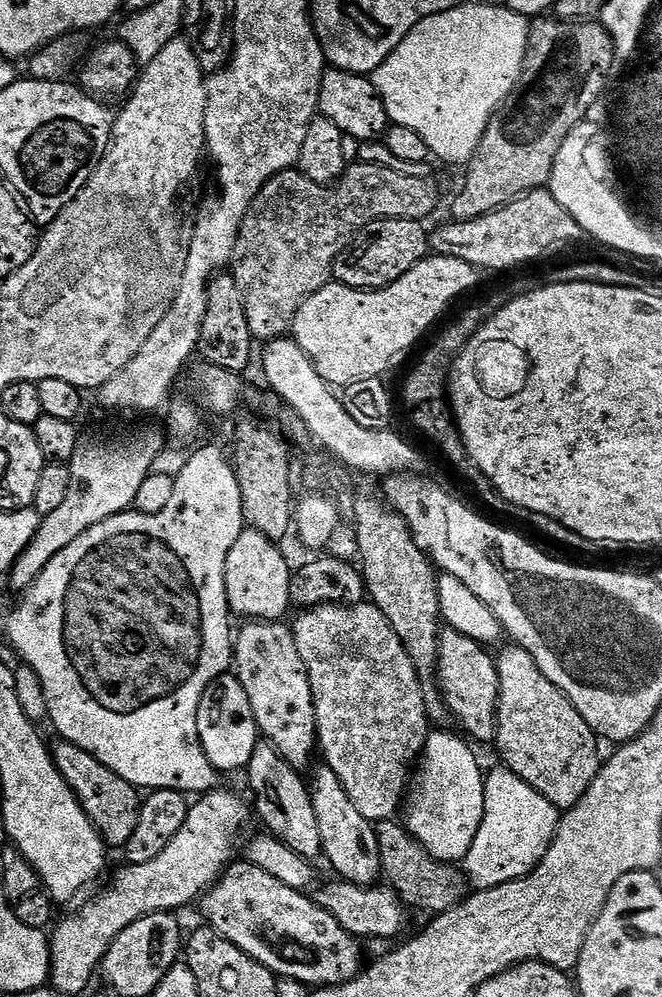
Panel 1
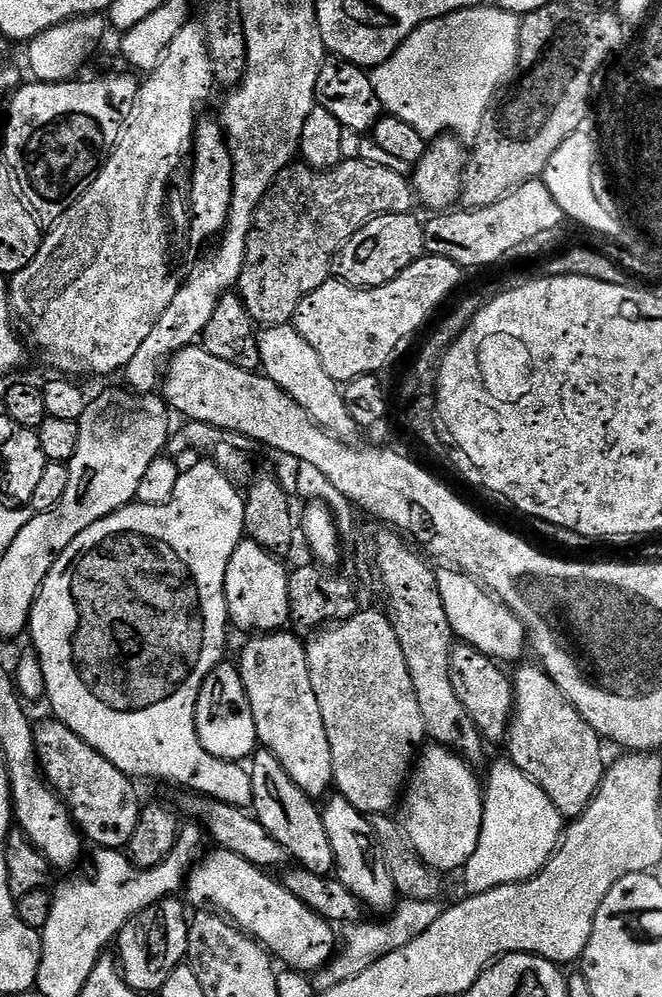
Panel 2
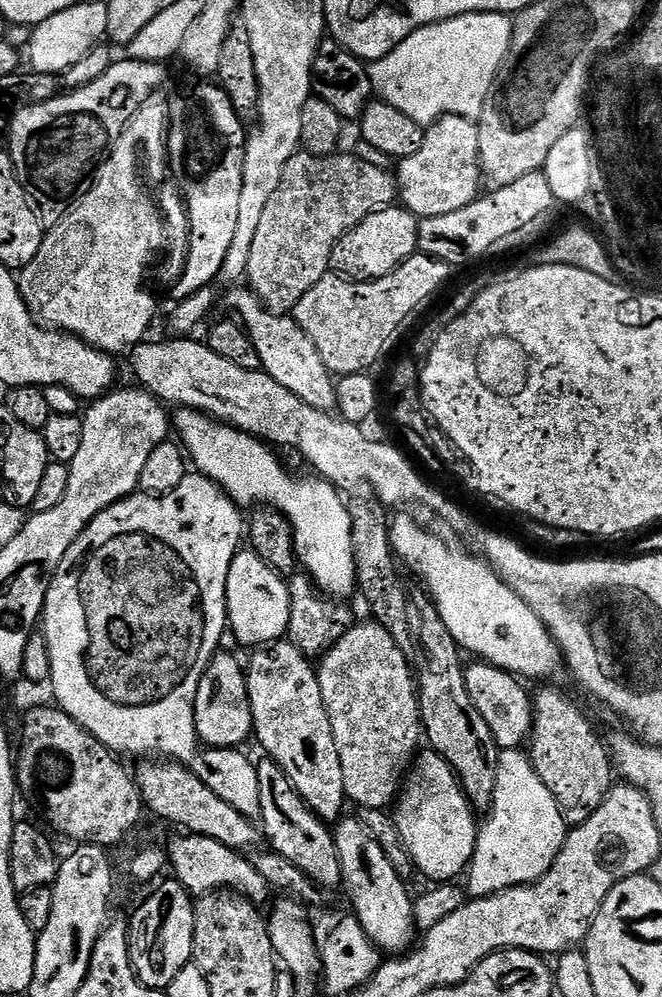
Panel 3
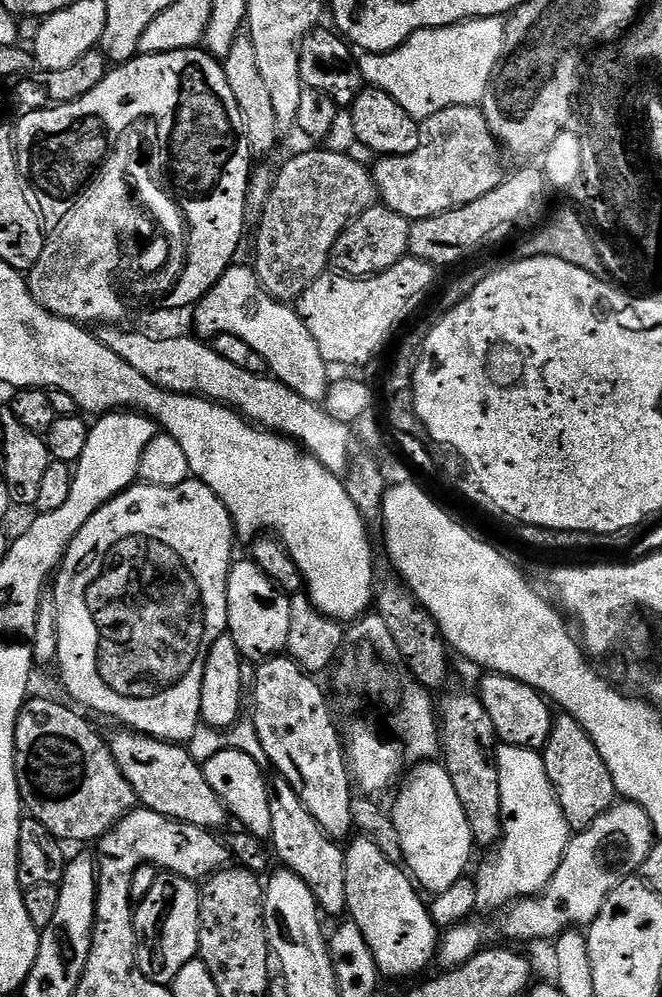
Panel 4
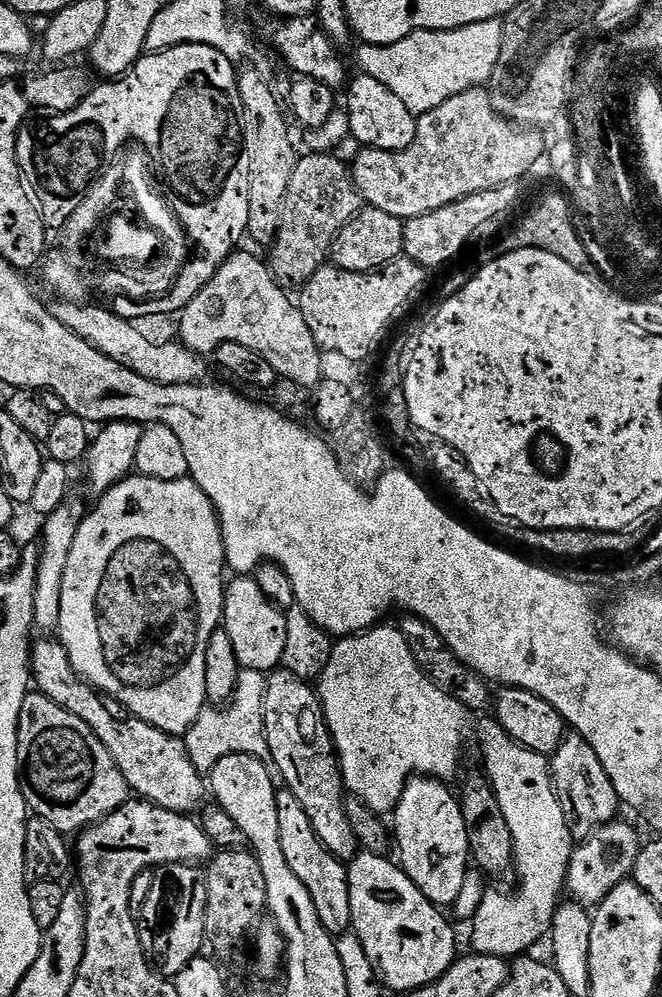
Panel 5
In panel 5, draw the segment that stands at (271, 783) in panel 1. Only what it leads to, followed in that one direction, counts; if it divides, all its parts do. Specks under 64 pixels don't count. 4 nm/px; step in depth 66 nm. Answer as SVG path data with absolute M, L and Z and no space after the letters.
M287 790L277 791L278 802L278 838L282 841L282 854L290 870L298 874L302 886L314 901L314 910L318 910L318 922L326 926L326 930L334 938L352 932L352 915L350 914L350 882L348 881L348 864L339 860L314 834L314 826L310 826L310 818L306 818L306 810L302 810L302 802L294 798Z

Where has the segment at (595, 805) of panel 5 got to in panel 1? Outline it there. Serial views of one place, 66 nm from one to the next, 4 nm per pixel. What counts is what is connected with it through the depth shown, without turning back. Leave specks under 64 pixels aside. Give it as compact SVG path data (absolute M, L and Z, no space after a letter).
M515 646L507 647L501 650L500 656L498 652L495 657L500 693L496 707L494 748L500 751L500 756L504 759L501 760L503 767L518 774L522 782L538 790L538 794L542 794L542 798L549 800L557 810L578 806L578 802L582 802L586 790L590 790L594 778L600 773L602 755L600 756L601 745L598 738L592 733L590 726L586 726L586 718L582 718L582 714L574 710L570 698L566 698L566 694L562 694L562 690L558 690L558 686L554 686L554 682L550 682L550 678L546 678L542 670L538 670L534 658L530 658L526 650Z

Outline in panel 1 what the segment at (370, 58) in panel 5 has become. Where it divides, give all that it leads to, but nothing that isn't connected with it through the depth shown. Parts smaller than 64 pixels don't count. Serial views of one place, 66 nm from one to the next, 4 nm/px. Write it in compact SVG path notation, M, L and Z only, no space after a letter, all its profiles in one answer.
M462 2L457 8L442 14L427 16L397 48L371 73L378 94L388 111L392 124L415 130L426 142L429 153L448 164L467 165L482 142L486 126L496 115L501 104L511 96L520 81L520 71L528 49L530 20L507 6L496 7L481 2Z

